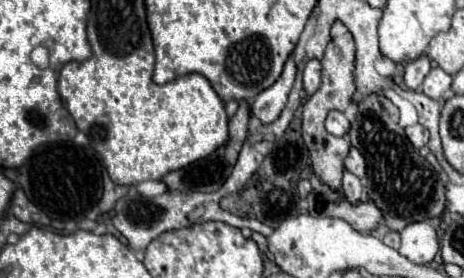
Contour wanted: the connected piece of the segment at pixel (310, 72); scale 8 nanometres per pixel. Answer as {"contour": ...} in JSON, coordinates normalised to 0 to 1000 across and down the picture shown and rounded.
{"contour":[[[668,212],[655,241],[655,320],[664,342],[672,342],[685,313],[690,313],[690,219],[685,212]]]}

